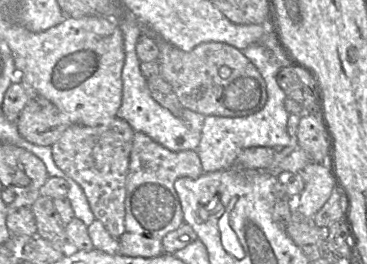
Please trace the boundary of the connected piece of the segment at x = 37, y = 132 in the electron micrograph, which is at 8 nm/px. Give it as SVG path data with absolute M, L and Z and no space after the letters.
M38 94L28 99L16 121L20 135L41 146L51 146L70 124L54 103Z

